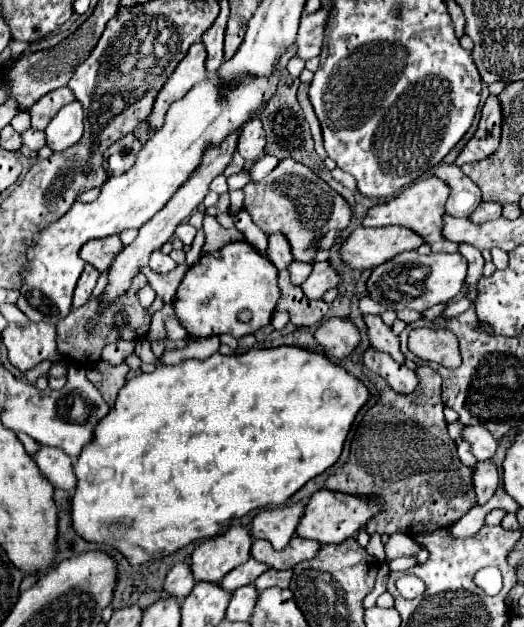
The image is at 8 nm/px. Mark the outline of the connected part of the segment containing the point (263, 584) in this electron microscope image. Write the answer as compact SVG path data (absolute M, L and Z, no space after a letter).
M266 570L266 572L254 582L254 586L256 586L258 592L266 590L268 586L282 586L282 588L288 588L290 578L292 578L292 570Z

